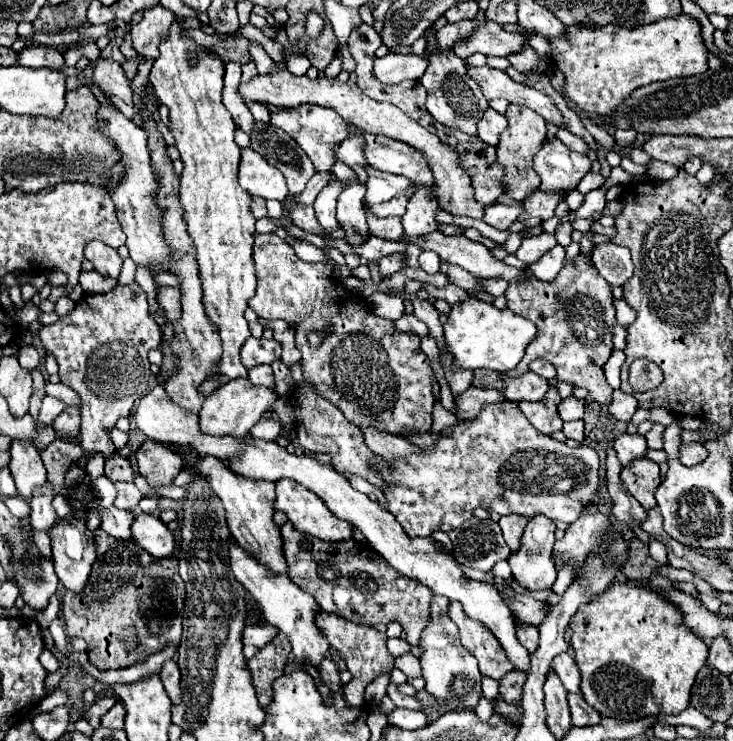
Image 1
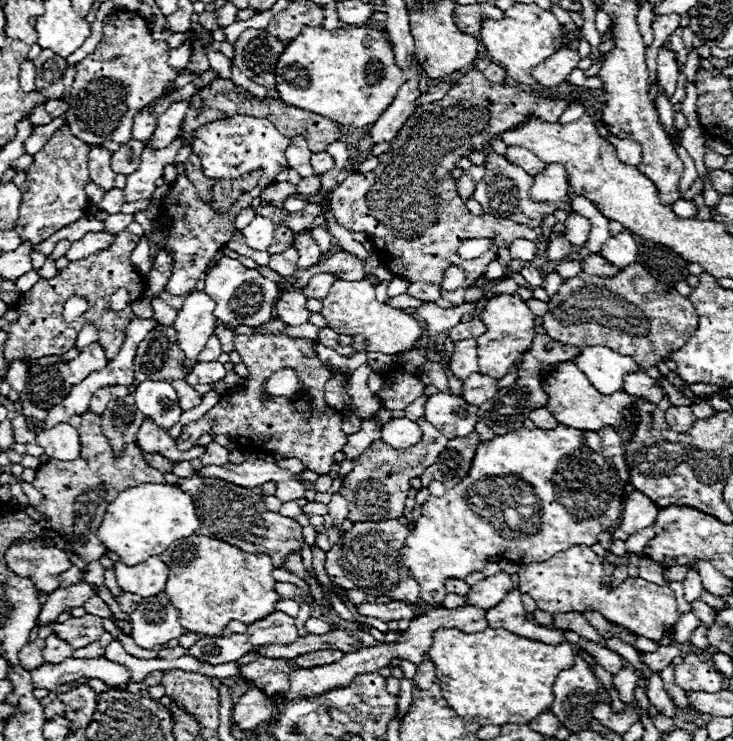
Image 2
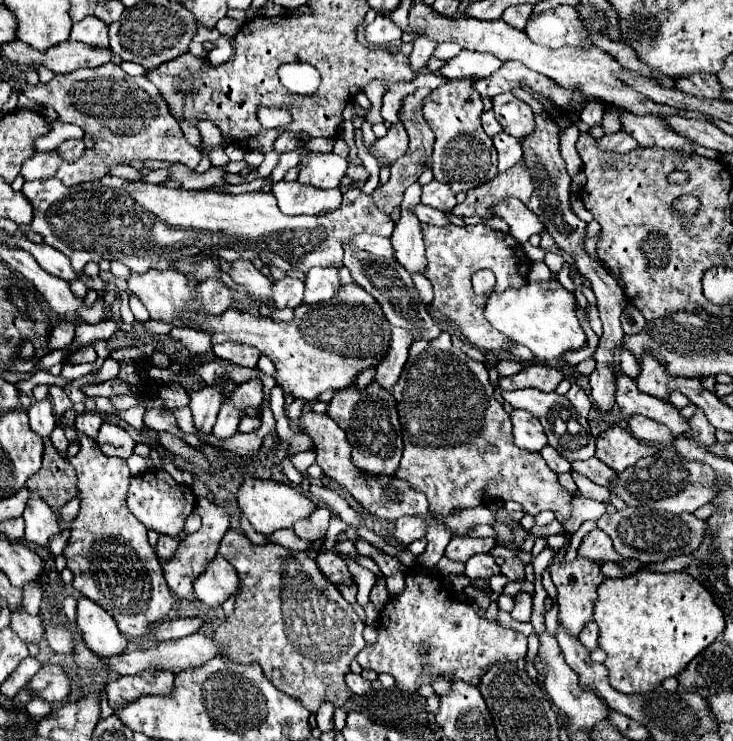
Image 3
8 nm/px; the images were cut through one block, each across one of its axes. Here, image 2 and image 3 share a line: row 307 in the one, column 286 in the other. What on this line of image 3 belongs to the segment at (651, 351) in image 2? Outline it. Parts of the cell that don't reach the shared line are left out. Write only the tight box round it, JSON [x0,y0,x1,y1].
[214,530,366,712]

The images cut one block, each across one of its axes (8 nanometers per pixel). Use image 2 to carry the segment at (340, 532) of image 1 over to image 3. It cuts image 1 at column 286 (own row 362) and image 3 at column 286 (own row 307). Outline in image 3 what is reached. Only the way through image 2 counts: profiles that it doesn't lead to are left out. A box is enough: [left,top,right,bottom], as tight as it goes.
[238,478,316,536]

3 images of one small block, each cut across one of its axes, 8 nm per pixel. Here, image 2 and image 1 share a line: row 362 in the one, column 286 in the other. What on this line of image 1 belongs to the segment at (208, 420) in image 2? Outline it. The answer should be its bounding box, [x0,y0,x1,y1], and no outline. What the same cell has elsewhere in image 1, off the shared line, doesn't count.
[248,234,434,434]

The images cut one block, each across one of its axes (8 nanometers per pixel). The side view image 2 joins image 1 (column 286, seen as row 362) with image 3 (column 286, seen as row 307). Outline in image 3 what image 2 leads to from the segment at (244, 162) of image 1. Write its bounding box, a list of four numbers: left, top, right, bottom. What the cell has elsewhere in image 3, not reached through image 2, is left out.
[272,180,342,216]

